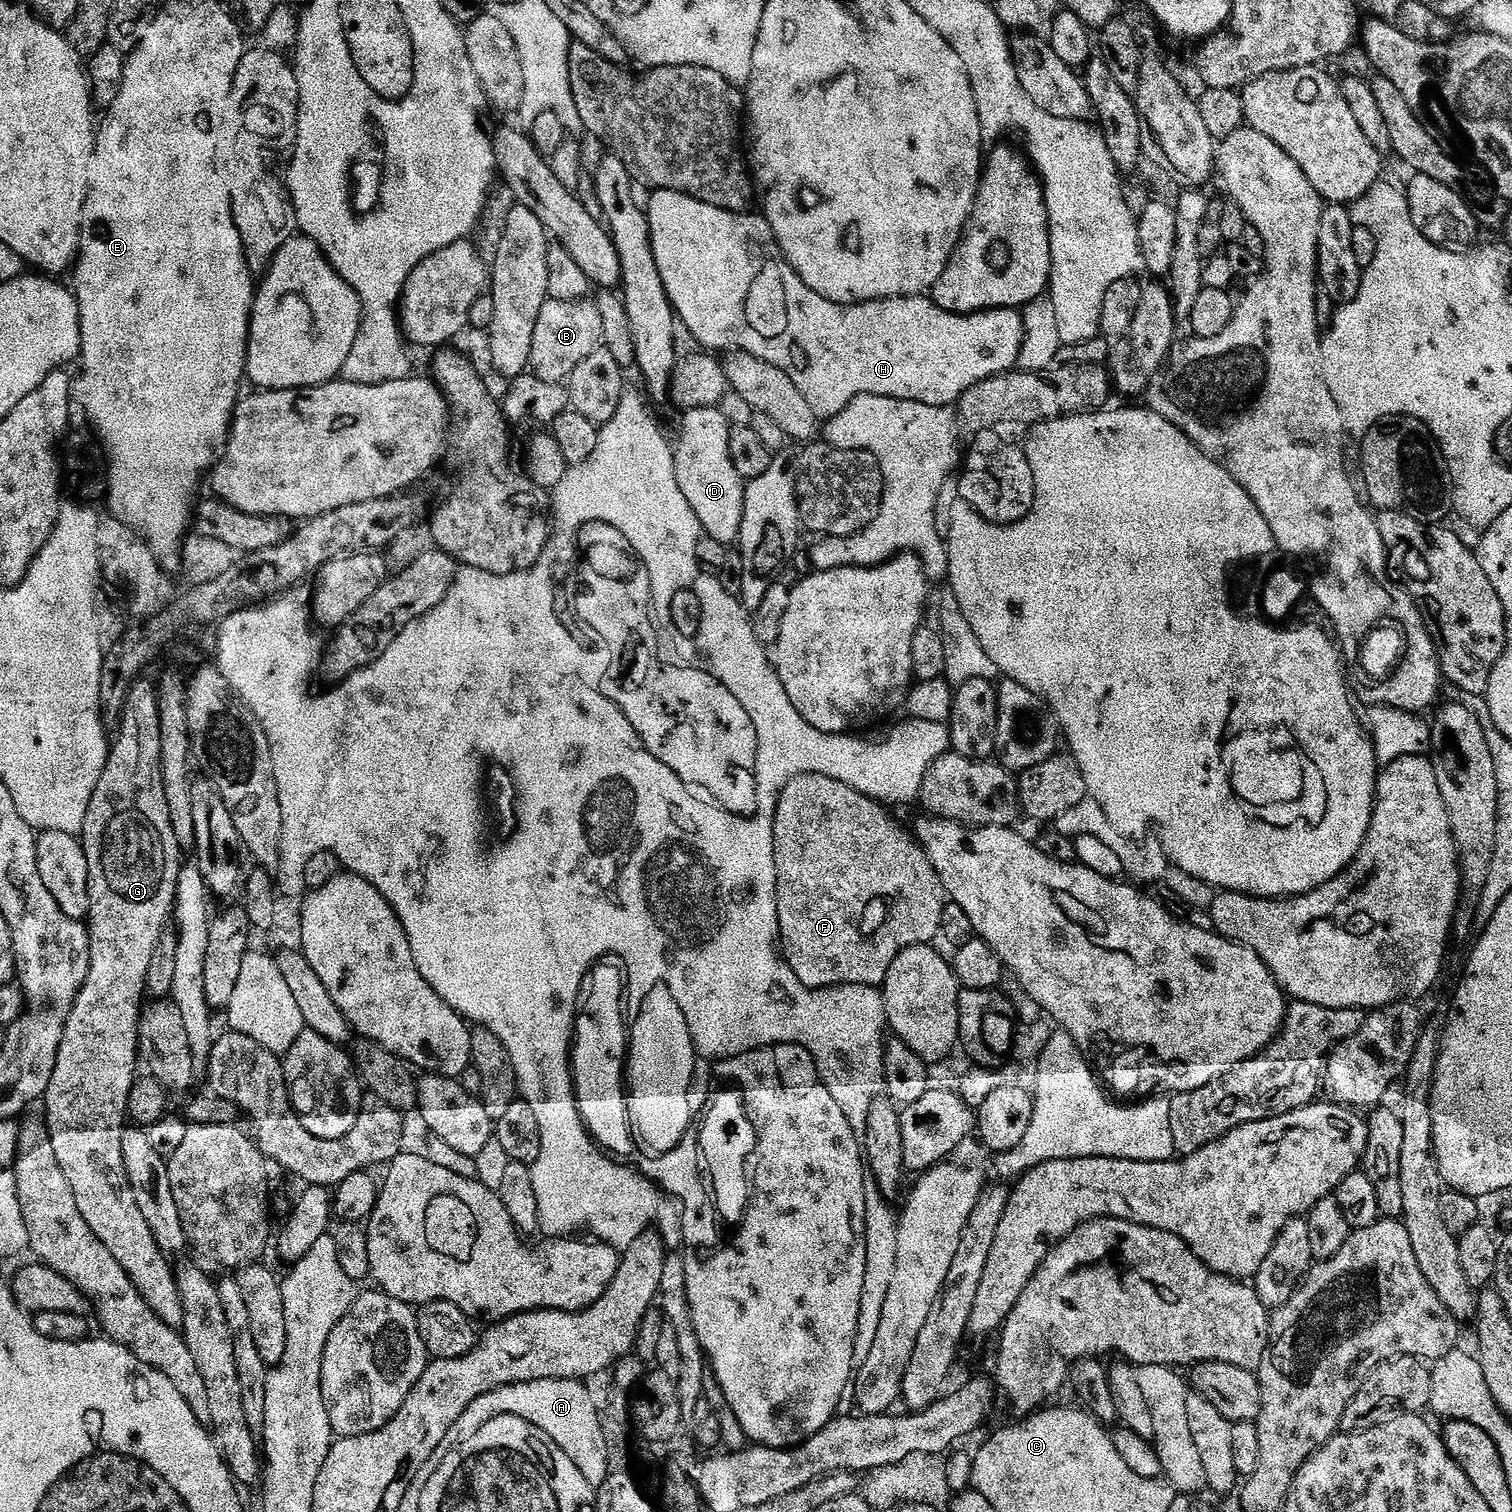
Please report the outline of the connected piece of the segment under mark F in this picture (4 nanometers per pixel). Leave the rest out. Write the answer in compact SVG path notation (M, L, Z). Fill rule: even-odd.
M795 776L782 787L772 804L772 820L768 824L768 839L772 842L772 874L777 885L784 887L784 904L788 907L788 916L783 910L776 914L776 939L785 966L790 970L794 982L803 988L836 988L840 984L862 986L875 989L880 983L882 974L886 974L886 966L904 948L924 946L932 935L936 936L940 928L942 899L940 888L936 885L936 876L928 869L924 856L880 813L875 803L863 796L856 796L843 785L836 784L826 777Z

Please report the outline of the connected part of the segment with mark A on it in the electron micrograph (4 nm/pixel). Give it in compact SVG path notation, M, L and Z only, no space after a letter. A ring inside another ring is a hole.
M535 1380L510 1384L499 1389L493 1397L495 1413L504 1416L517 1416L530 1422L538 1430L548 1435L548 1439L556 1444L582 1470L582 1478L590 1486L603 1484L608 1477L606 1443L602 1436L600 1418L596 1416L595 1404L590 1402L584 1384L579 1380Z

